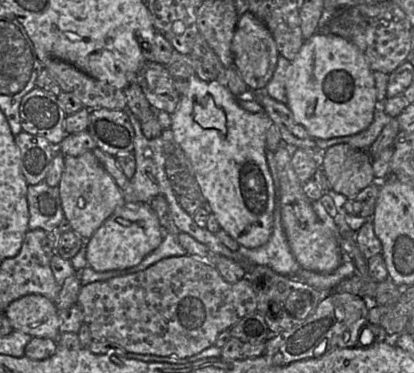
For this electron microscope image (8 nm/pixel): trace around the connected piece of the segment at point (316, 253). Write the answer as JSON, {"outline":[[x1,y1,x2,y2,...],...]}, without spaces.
{"outline":[[280,143,275,151,275,161,280,183,281,221,288,245,303,269,332,273,342,264,340,246,331,230,318,218,311,206,311,200,303,192,303,184,299,182,291,165,291,156,291,148]]}

